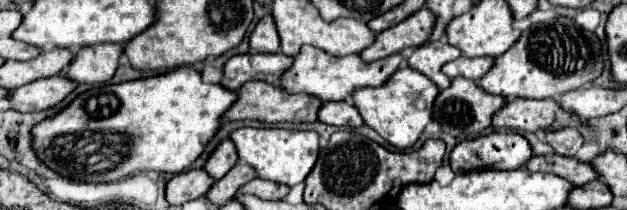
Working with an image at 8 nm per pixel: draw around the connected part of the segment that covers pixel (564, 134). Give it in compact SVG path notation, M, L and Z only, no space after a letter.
M564 128L558 132L548 132L546 140L562 156L574 156L580 150L580 146L584 144L584 138L580 136L580 132L576 128Z

